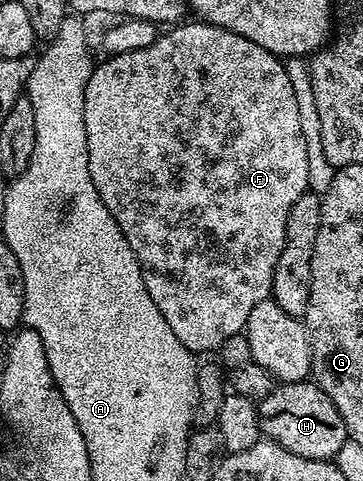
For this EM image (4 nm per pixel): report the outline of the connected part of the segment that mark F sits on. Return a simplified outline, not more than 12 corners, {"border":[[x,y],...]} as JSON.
{"border":[[181,22],[94,67],[91,182],[194,354],[270,299],[282,57]]}

